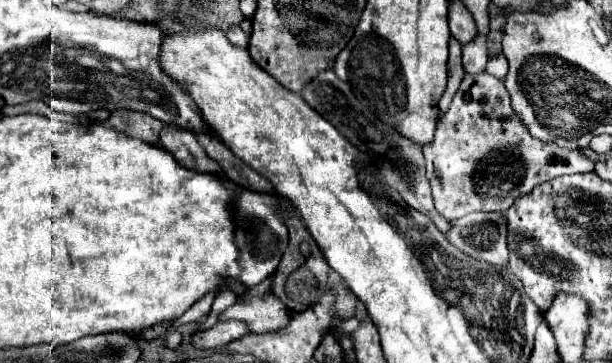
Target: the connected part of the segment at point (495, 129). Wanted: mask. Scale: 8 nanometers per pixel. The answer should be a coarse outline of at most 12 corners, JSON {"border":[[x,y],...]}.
{"border":[[464,76],[424,156],[448,220],[506,212],[580,150],[536,140],[504,82]]}

